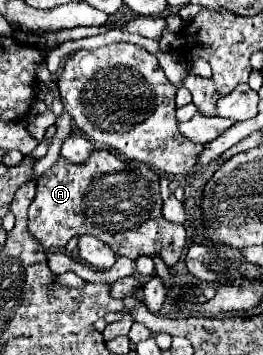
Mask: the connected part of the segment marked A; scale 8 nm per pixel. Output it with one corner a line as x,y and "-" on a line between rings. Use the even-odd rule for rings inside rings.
94,147
84,165
72,165
60,157
40,175
36,197
28,211
28,231
46,249
62,249
72,237
92,235
108,243
120,257
160,255
168,267
178,263
186,245
186,229
162,217
156,171
148,165
126,163
106,147

